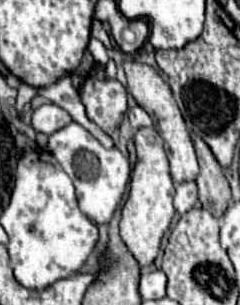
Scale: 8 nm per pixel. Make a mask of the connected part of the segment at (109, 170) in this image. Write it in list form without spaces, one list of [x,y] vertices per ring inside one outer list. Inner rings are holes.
[[[75,121],[49,137],[47,151],[57,157],[63,171],[73,179],[79,209],[97,225],[109,223],[129,183],[129,159],[117,147],[105,149],[99,145],[99,141]]]

